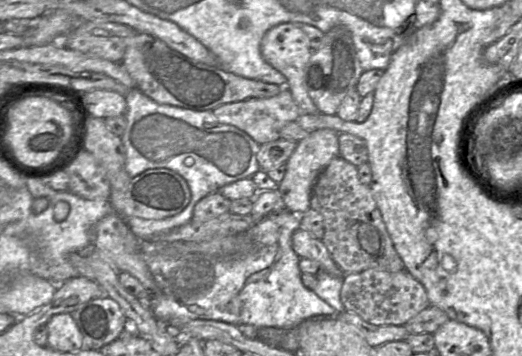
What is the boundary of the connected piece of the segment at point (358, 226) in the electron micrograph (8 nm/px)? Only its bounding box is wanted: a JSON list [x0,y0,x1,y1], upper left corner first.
[310,157,405,273]

